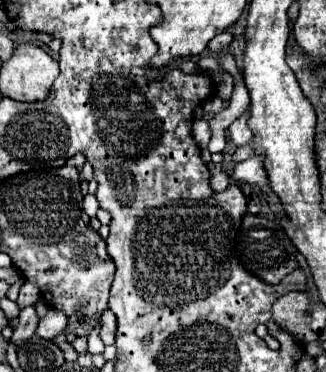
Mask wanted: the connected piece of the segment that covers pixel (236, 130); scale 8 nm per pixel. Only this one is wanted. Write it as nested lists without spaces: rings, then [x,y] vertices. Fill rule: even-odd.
[[[246,109],[238,119],[234,119],[234,121],[232,121],[232,125],[228,127],[230,139],[232,139],[232,143],[234,143],[234,145],[238,145],[238,147],[248,145],[248,143],[252,141],[252,131],[248,129],[246,121],[248,121],[248,109]]]

